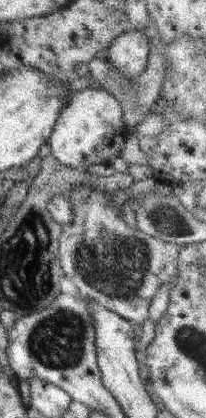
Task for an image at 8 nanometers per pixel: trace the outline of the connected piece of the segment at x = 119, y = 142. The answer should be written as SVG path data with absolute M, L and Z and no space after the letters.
M88 87L86 89L82 88L79 92L69 97L66 107L60 111L60 117L56 119L52 133L48 137L48 145L51 147L50 153L62 165L86 172L88 167L92 167L92 165L110 164L112 159L120 157L122 149L124 149L124 143L126 143L126 136L129 133L130 131L126 129L126 122L124 122L124 112L122 112L120 101L106 89Z

